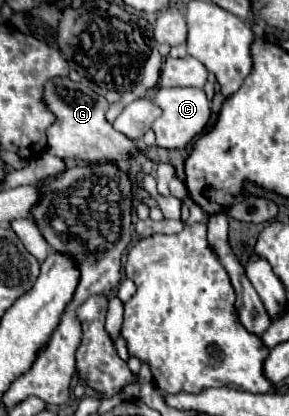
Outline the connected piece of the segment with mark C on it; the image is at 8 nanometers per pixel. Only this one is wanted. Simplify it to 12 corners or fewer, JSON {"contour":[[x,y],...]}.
{"contour":[[160,88],[156,144],[184,150],[208,124],[200,88]]}

